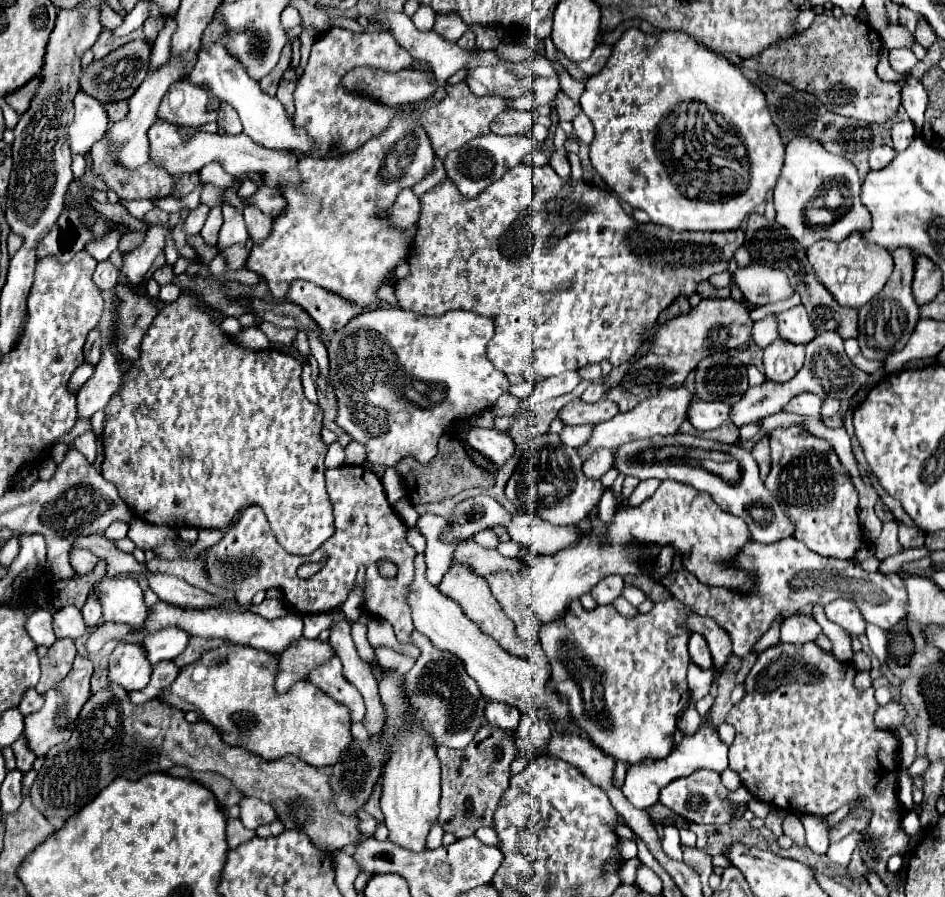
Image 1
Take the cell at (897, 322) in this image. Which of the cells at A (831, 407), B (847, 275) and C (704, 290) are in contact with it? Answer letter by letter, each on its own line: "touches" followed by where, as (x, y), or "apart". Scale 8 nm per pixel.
A: apart
B: touches (884, 283)
C: apart

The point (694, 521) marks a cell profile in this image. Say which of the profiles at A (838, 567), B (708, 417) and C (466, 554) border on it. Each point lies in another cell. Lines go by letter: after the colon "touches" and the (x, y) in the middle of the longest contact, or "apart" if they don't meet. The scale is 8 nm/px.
A: touches (721, 586)
B: apart
C: touches (507, 570)

